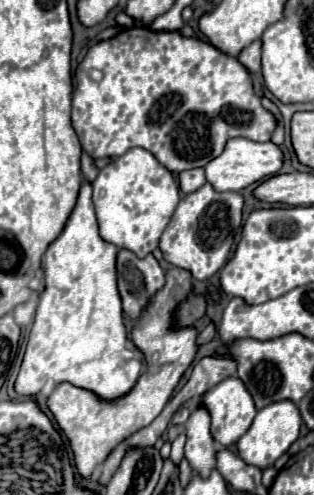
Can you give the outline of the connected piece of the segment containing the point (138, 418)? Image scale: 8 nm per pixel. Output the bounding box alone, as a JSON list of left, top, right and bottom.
[46,268,198,478]

